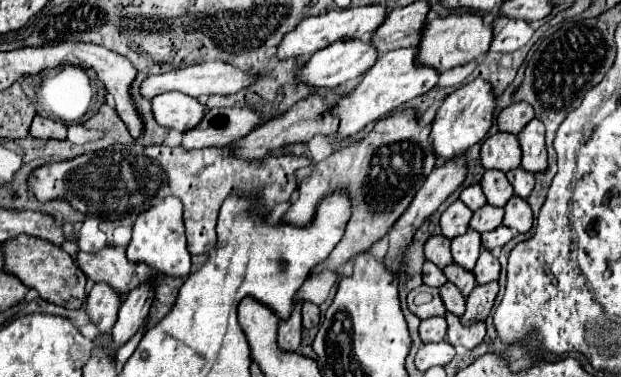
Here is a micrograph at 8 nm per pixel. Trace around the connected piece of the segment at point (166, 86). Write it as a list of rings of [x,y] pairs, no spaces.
[[[206,61],[200,65],[192,65],[186,69],[176,69],[176,71],[168,71],[162,75],[150,75],[144,83],[142,83],[142,95],[146,97],[156,97],[158,93],[166,93],[166,91],[180,91],[192,97],[198,97],[202,93],[220,93],[220,95],[230,95],[236,93],[240,89],[246,89],[248,85],[254,83],[254,75],[250,75],[248,71],[240,71],[234,69],[234,65],[230,63],[222,63],[222,61]]]

